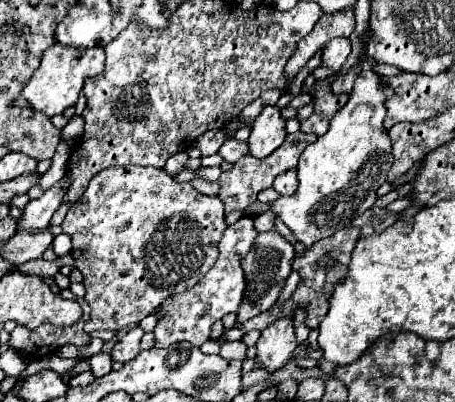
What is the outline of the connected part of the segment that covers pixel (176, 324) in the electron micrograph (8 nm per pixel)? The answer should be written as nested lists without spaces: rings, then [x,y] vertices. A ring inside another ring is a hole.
[[[242,217],[234,225],[226,227],[224,237],[218,245],[220,257],[214,263],[214,267],[206,273],[206,277],[198,285],[188,289],[186,293],[170,297],[156,309],[158,323],[154,327],[154,337],[156,337],[154,347],[168,347],[170,343],[176,343],[176,341],[188,341],[188,343],[200,347],[204,341],[210,339],[210,329],[216,321],[220,321],[226,313],[238,311],[238,307],[242,305],[242,299],[244,299],[244,291],[246,291],[242,257],[246,257],[246,253],[254,245],[256,237],[258,237],[258,231],[254,227],[252,217]]]

